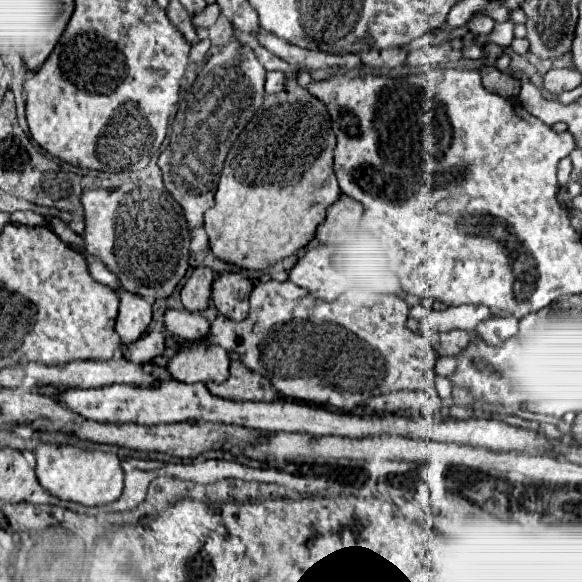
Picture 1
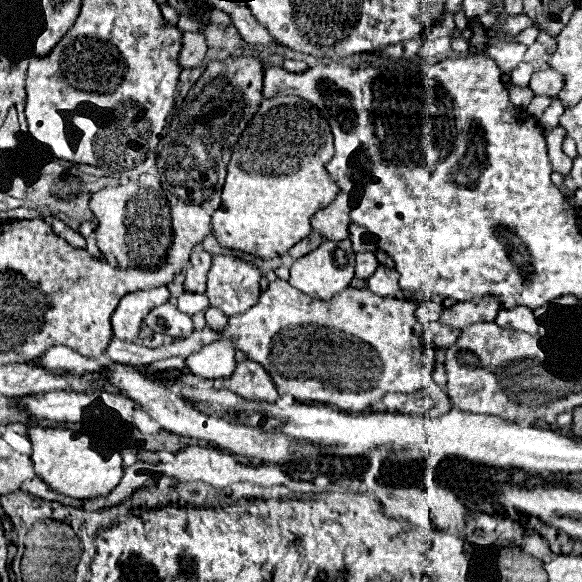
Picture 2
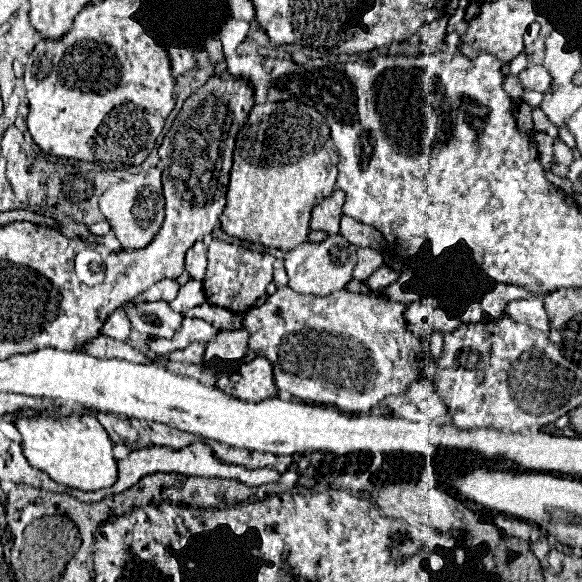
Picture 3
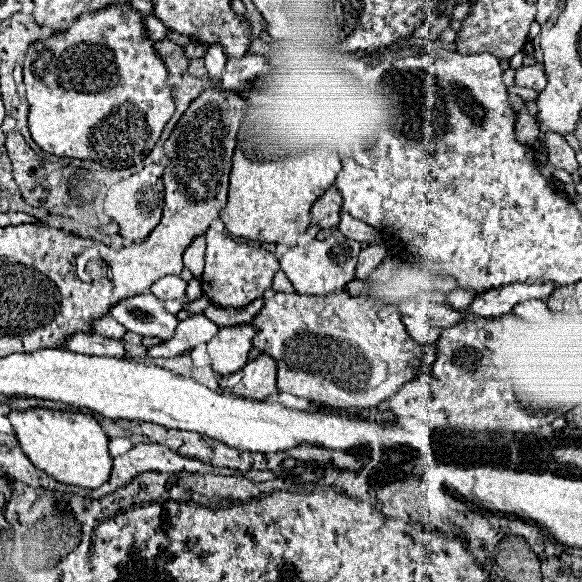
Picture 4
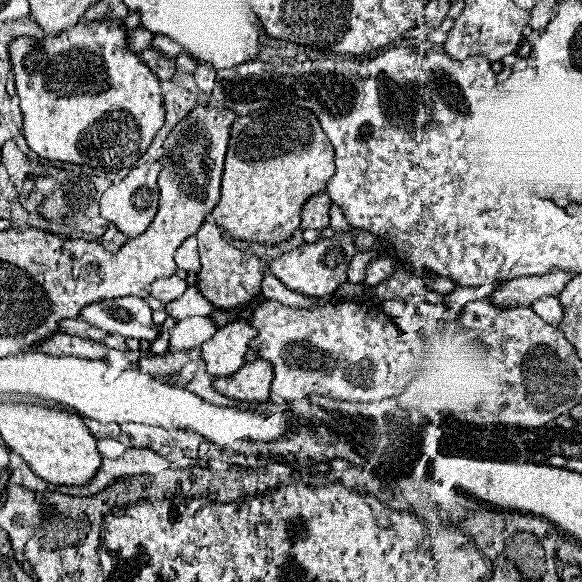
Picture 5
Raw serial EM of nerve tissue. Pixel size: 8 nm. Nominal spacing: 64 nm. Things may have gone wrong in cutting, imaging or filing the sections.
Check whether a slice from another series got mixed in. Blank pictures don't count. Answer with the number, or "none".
none

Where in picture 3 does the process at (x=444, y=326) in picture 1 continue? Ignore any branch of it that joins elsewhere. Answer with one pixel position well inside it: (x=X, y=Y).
(x=492, y=306)

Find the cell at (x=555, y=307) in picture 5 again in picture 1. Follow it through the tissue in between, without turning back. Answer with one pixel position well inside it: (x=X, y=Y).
(x=494, y=330)

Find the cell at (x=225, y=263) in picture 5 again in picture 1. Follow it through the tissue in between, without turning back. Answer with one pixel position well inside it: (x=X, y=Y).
(x=231, y=292)

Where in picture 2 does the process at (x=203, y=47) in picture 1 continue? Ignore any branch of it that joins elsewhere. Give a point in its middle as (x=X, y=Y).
(x=194, y=48)

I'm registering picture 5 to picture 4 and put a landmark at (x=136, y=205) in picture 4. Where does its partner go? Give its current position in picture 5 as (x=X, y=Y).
(x=128, y=209)

